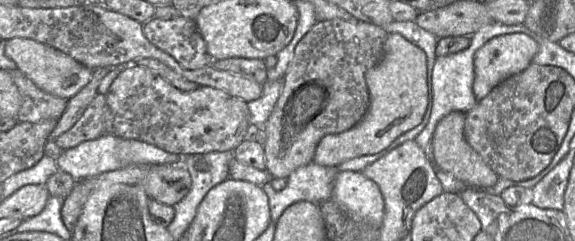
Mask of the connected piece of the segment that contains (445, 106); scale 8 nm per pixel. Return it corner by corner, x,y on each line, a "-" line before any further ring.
492,22
474,33
470,38
472,44
465,50
436,58
432,72
433,102
429,121
423,131
415,138
430,162
436,162
433,156
433,136
438,123
449,113
460,111
468,113
478,100
473,92
474,82
474,55
478,49
494,37
518,32
519,25
506,25
501,22

